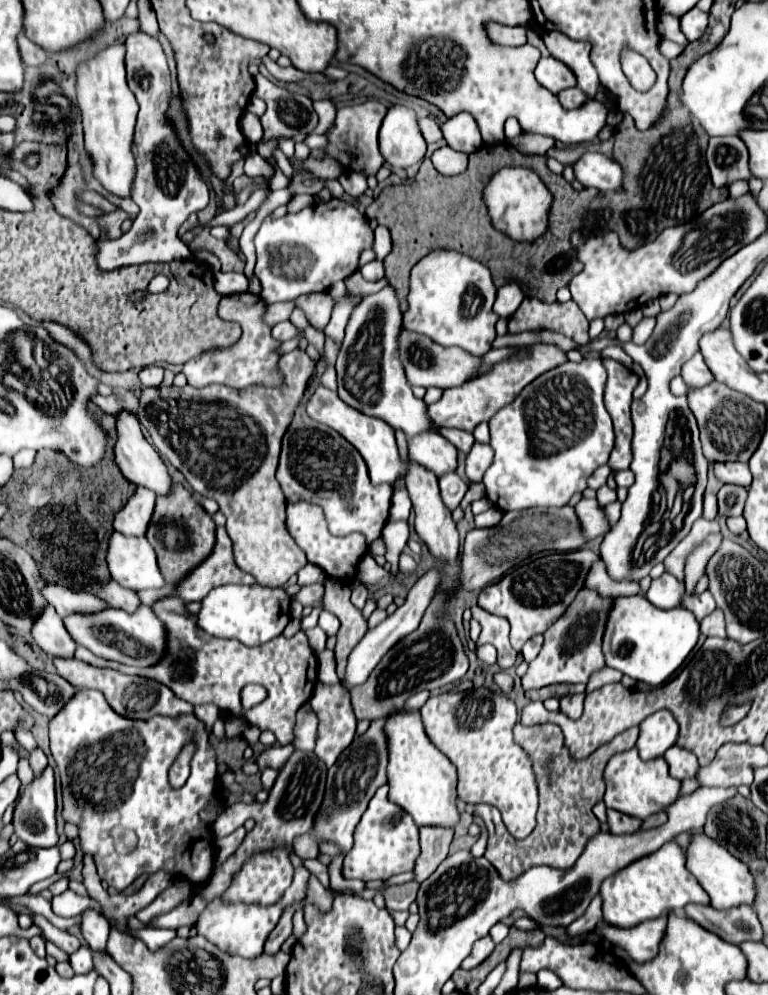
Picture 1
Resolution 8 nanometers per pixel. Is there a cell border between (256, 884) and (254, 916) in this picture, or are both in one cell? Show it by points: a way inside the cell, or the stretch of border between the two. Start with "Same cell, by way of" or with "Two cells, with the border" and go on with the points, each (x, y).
Two cells, with the border (221, 896), (224, 903), (227, 904), (244, 904), (249, 906), (275, 905), (284, 896), (285, 890), (288, 890), (288, 887), (293, 883), (295, 869)

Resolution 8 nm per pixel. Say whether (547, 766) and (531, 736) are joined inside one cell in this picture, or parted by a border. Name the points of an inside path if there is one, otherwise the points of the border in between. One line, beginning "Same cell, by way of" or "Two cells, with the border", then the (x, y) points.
Same cell, by way of (541, 751)

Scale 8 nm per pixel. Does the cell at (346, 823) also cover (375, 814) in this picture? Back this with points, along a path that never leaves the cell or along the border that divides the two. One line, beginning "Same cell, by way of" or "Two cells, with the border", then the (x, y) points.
Two cells, with the border (348, 851), (352, 848), (353, 834), (356, 827), (359, 825), (364, 811), (368, 808), (370, 799), (372, 799), (380, 787)

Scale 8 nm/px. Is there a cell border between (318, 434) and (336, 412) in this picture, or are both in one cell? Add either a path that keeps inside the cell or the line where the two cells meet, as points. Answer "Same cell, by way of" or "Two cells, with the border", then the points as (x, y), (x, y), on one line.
Two cells, with the border (305, 404), (308, 417), (340, 433), (342, 437), (346, 438), (348, 443), (351, 443), (360, 452), (368, 466), (371, 482), (374, 485), (380, 485)

